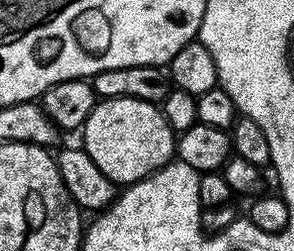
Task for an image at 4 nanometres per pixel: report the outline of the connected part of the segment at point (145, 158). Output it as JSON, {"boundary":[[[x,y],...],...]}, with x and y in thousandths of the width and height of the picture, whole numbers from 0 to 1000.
{"boundary":[[[469,390],[344,394],[293,470],[279,514],[279,586],[316,645],[398,741],[463,733],[514,685],[588,649],[599,622],[602,530],[565,486],[554,442]]]}

